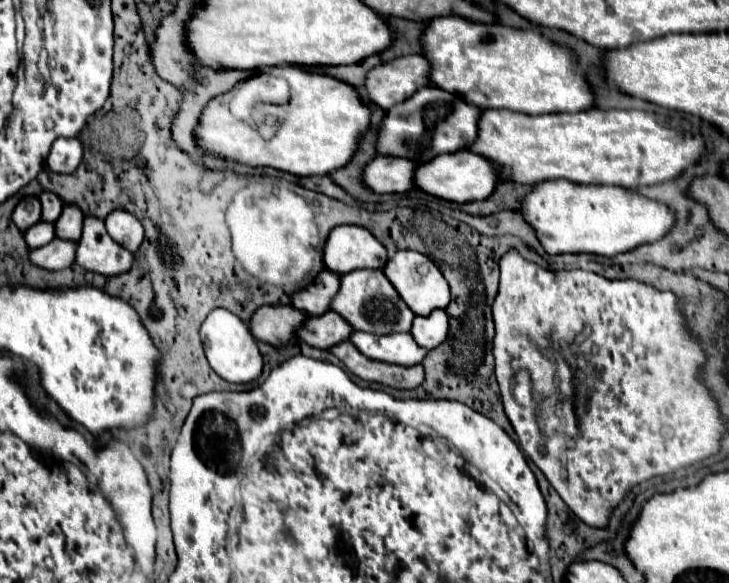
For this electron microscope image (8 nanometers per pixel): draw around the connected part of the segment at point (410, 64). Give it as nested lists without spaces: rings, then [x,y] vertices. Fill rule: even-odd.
[[[407,55],[393,59],[389,63],[373,67],[359,93],[381,109],[391,109],[391,105],[401,103],[403,99],[411,97],[419,87],[429,85],[427,71],[431,67],[421,55]]]

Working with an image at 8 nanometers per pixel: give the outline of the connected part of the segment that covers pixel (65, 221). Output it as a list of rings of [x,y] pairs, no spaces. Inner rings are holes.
[[[65,205],[65,211],[55,221],[55,237],[63,241],[79,241],[81,227],[83,227],[83,213],[77,207]]]

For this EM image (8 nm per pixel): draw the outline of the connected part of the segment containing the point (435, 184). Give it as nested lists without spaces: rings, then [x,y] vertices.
[[[455,151],[455,153],[443,153],[427,163],[419,163],[415,173],[415,187],[421,189],[427,195],[453,201],[453,203],[469,203],[469,201],[481,201],[491,195],[497,183],[501,183],[499,175],[495,175],[495,167],[491,163],[485,163],[483,157],[473,155],[471,151]]]

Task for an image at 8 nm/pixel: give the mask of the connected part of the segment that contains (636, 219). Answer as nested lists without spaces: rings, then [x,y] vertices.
[[[563,179],[537,183],[533,191],[527,193],[525,199],[519,203],[519,211],[525,223],[535,231],[539,243],[549,255],[593,253],[593,255],[613,257],[631,251],[637,245],[661,239],[671,229],[671,223],[675,223],[675,217],[671,215],[669,207],[663,207],[661,203],[653,203],[647,197],[631,193],[625,187],[571,187],[571,183],[563,183]]]

